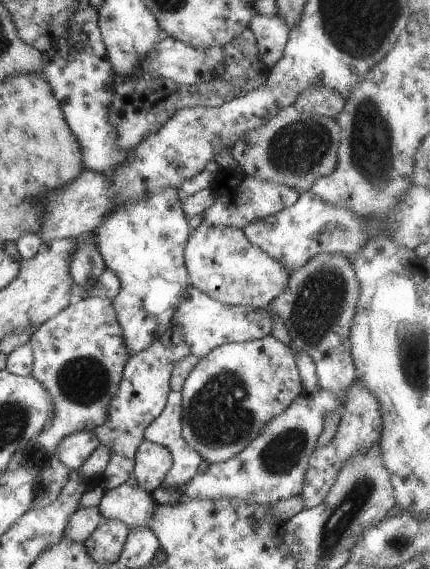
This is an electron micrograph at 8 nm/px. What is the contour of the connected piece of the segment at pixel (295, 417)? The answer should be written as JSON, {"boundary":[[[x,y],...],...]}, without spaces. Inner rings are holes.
{"boundary":[[[320,389],[315,395],[305,396],[301,394],[291,402],[277,416],[273,416],[268,422],[263,424],[263,428],[250,444],[247,444],[235,456],[231,456],[225,462],[208,464],[208,471],[202,475],[196,475],[191,478],[182,488],[182,492],[187,499],[208,497],[209,500],[215,500],[216,496],[226,496],[227,498],[241,498],[247,502],[255,502],[255,504],[267,504],[269,502],[288,498],[297,495],[303,486],[303,476],[307,470],[307,460],[311,456],[311,452],[316,447],[316,441],[323,429],[323,416],[329,412],[338,412],[339,402],[335,398],[331,398],[331,392]]]}

